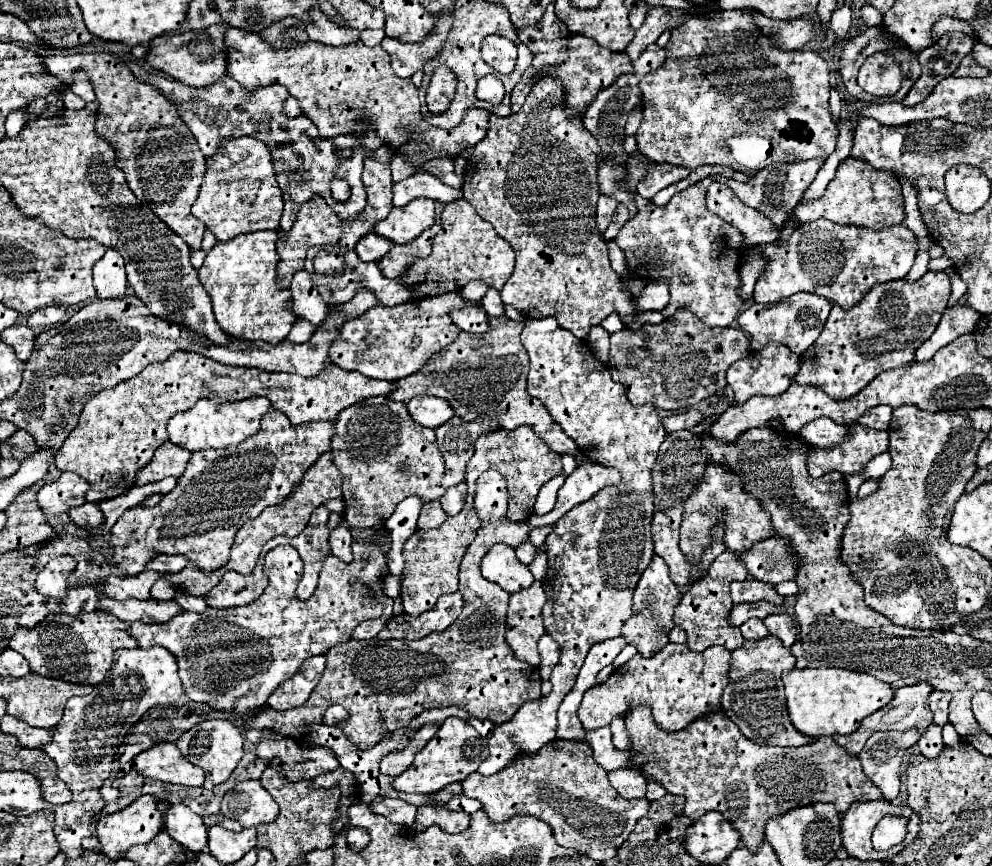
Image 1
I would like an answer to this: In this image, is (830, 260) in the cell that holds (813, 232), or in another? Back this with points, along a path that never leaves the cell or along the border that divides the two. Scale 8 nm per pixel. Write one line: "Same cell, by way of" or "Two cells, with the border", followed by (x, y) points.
Same cell, by way of (825, 247)

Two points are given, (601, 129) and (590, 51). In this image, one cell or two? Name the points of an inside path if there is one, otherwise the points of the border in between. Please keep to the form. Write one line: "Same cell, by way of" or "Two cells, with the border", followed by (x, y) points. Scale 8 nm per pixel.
Two cells, with the border (582, 114), (585, 113), (592, 100), (595, 100), (596, 94), (602, 88), (615, 83), (621, 75), (633, 72), (631, 61)

